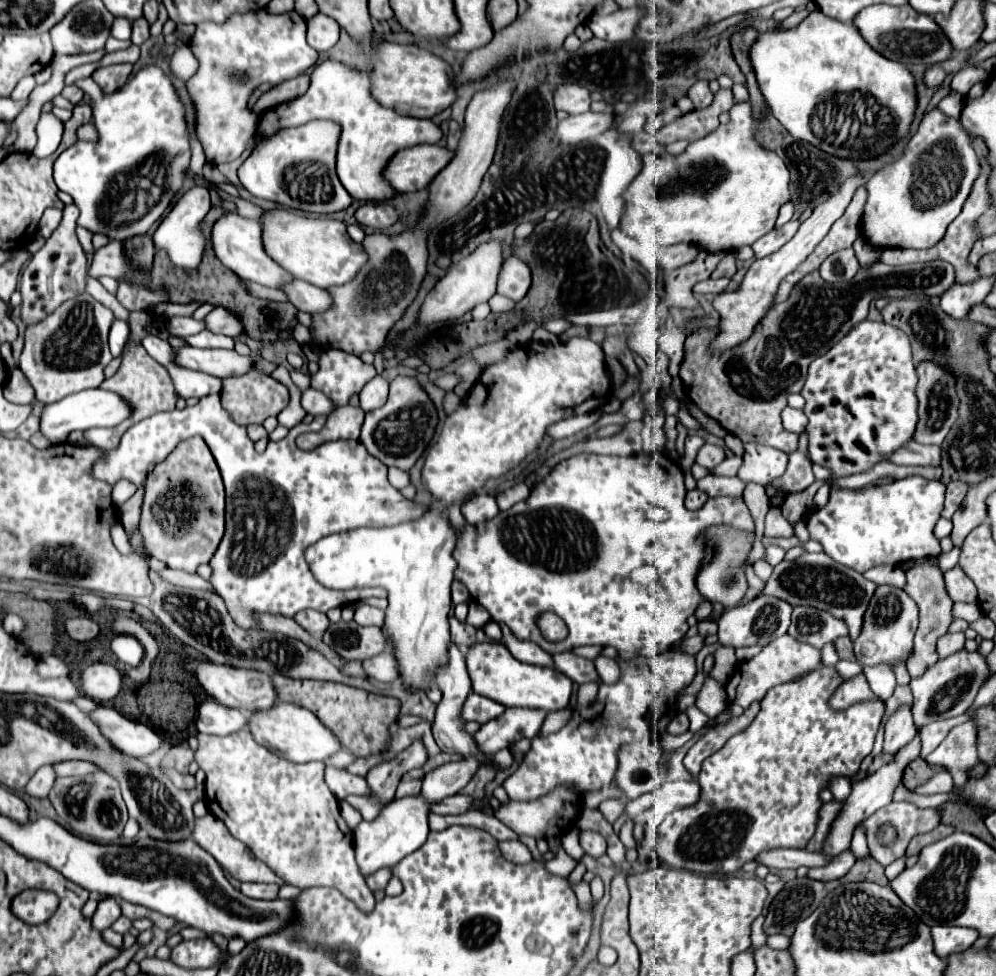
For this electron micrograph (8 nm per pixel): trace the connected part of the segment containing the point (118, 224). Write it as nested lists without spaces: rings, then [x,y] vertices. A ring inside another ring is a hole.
[[[149,65],[147,69],[139,71],[127,85],[111,95],[105,95],[91,77],[78,80],[75,85],[93,101],[91,107],[95,115],[95,127],[99,131],[99,141],[77,141],[69,149],[65,149],[55,161],[55,183],[61,191],[69,193],[79,207],[81,215],[77,223],[81,227],[93,233],[103,233],[109,239],[117,241],[143,235],[165,213],[173,195],[185,183],[191,147],[187,123],[183,117],[183,103],[179,101],[171,79],[157,65]]]

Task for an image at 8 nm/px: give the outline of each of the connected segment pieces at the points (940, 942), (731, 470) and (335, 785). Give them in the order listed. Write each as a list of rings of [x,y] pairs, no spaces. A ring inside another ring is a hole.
[[[937,925],[931,929],[931,933],[935,943],[935,955],[939,955],[941,959],[949,957],[951,953],[961,953],[963,949],[969,949],[979,937],[975,929],[947,927],[947,925]]]
[[[731,455],[731,457],[727,457],[721,465],[717,465],[713,473],[715,473],[715,475],[727,475],[727,477],[733,477],[733,475],[737,475],[737,469],[741,467],[741,463],[743,463],[741,455]]]
[[[327,767],[325,769],[325,781],[327,781],[329,789],[335,795],[361,795],[361,797],[371,797],[371,789],[367,787],[365,777],[351,775],[345,769]]]

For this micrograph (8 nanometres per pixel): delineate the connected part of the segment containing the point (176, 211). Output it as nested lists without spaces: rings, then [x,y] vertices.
[[[191,187],[189,191],[185,191],[179,197],[179,201],[175,203],[175,207],[169,211],[169,215],[161,221],[159,229],[155,231],[155,235],[153,235],[155,237],[155,247],[169,251],[169,257],[171,257],[171,261],[175,265],[185,267],[185,269],[195,269],[201,263],[203,247],[205,247],[205,239],[201,235],[199,223],[209,213],[209,209],[211,209],[209,189],[205,189],[205,187]]]

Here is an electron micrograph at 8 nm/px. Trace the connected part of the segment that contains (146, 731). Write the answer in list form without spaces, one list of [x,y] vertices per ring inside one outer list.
[[[99,705],[95,711],[89,713],[89,717],[99,725],[103,737],[111,741],[111,747],[119,749],[119,753],[123,755],[143,757],[159,749],[163,743],[151,727],[125,719],[113,707]]]

